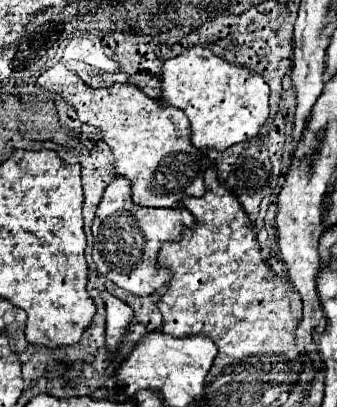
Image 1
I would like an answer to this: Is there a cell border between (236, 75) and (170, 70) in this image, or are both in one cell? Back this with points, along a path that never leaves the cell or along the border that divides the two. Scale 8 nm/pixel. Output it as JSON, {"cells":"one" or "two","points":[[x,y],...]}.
{"cells":"one","points":[[235,74],[202,71]]}

